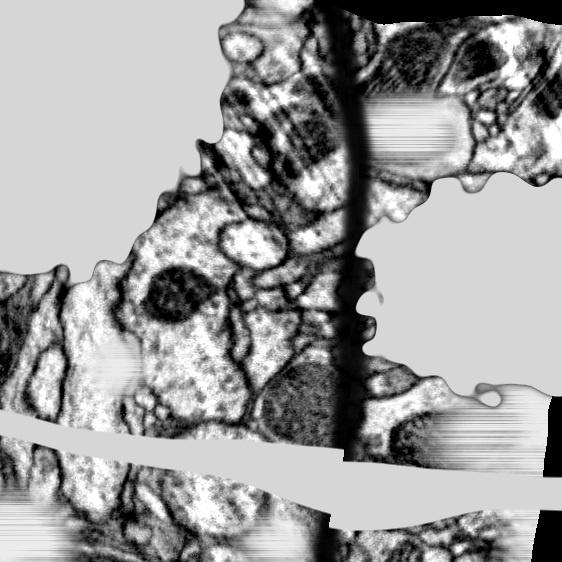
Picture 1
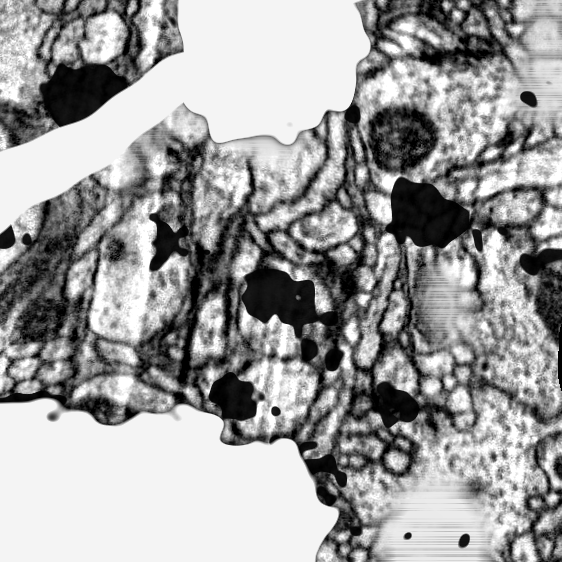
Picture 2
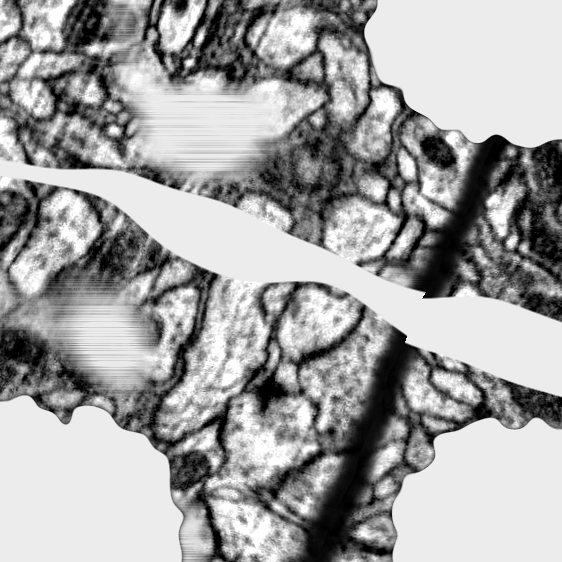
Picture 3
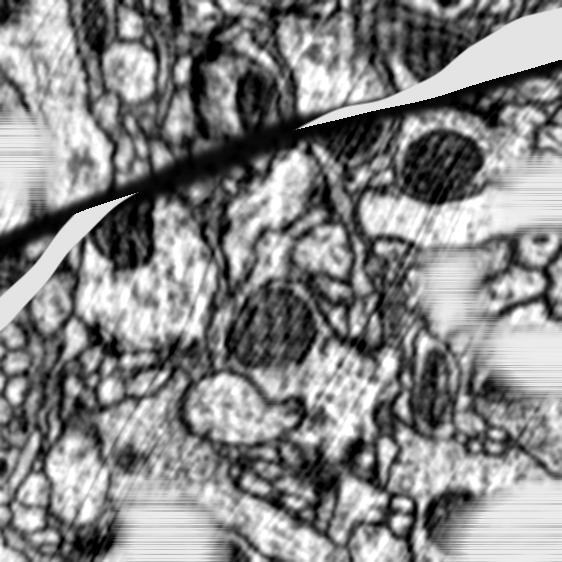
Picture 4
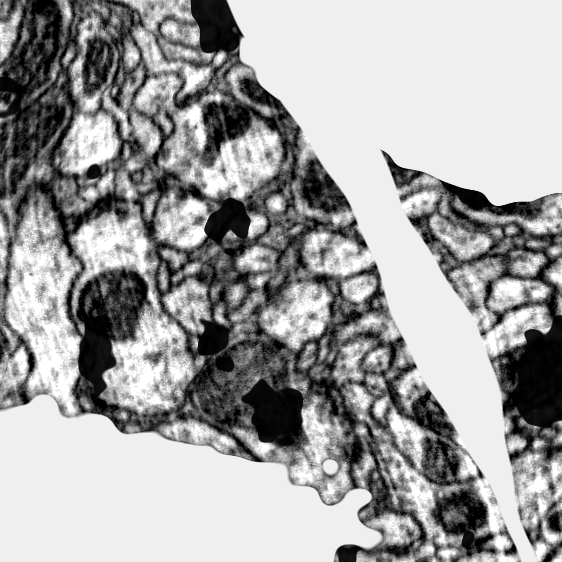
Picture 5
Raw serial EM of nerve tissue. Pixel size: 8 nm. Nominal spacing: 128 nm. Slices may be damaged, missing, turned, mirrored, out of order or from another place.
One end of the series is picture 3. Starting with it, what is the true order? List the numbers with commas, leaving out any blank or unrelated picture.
3, 2, 4, 5, 1

